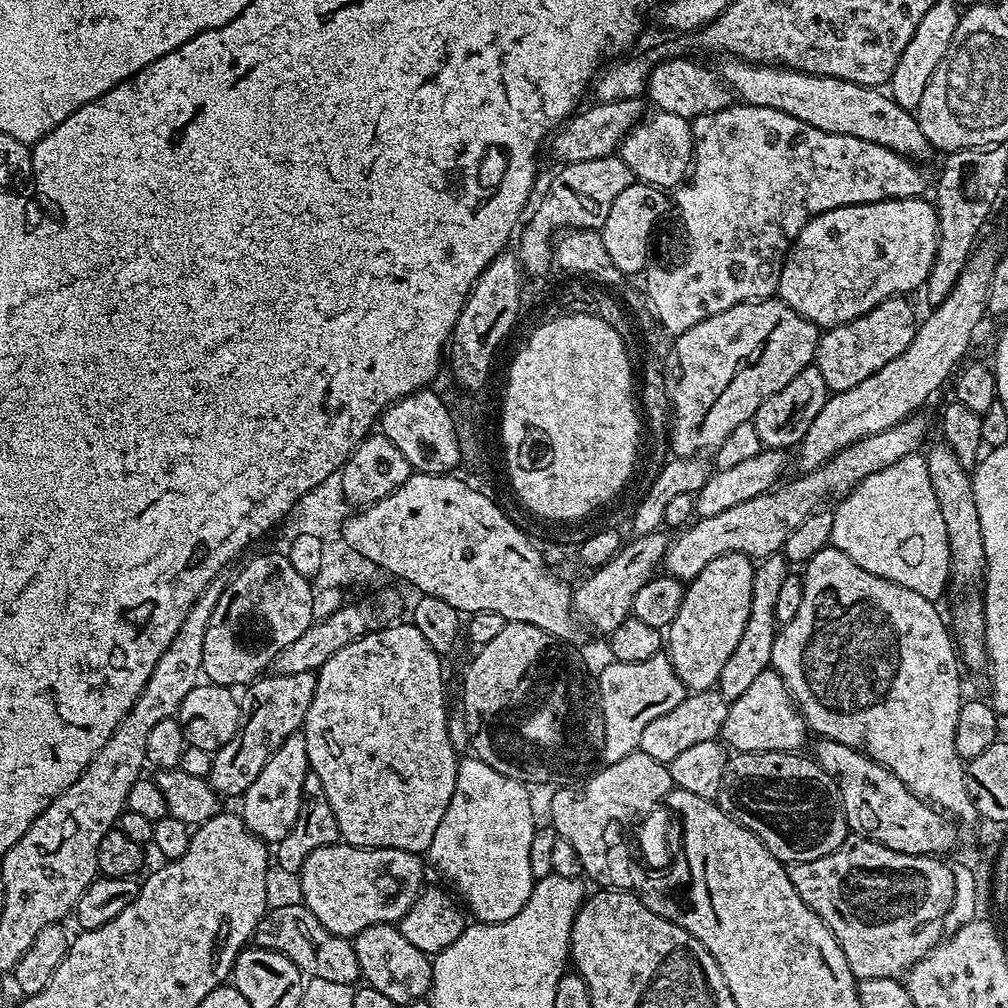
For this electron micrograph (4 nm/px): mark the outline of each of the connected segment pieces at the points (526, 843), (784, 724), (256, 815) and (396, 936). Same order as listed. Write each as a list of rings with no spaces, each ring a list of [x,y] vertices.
[[[468,754],[457,763],[456,781],[454,782],[454,794],[450,798],[450,806],[446,806],[446,814],[442,814],[442,822],[438,822],[438,830],[434,830],[434,842],[430,842],[426,853],[426,860],[429,865],[432,864],[460,891],[459,899],[466,905],[467,911],[473,912],[475,919],[481,924],[497,924],[498,922],[506,922],[510,918],[514,918],[514,914],[518,914],[518,910],[522,910],[522,906],[526,906],[526,898],[530,898],[532,893],[533,879],[530,870],[530,838],[534,838],[538,827],[538,821],[532,817],[532,800],[528,797],[530,792],[529,785],[518,782],[514,778],[506,778],[506,774],[498,774],[498,770],[494,770],[494,766],[486,766],[486,762],[482,762],[475,754]]]
[[[769,670],[754,678],[742,698],[729,703],[722,740],[736,752],[800,752],[808,736],[810,729],[788,687],[776,671]]]
[[[300,734],[286,738],[286,742],[282,742],[282,746],[274,750],[266,766],[262,766],[262,774],[254,778],[254,782],[239,801],[240,808],[238,807],[244,824],[259,840],[262,840],[262,834],[268,834],[268,826],[294,826],[302,802],[302,782],[306,782],[306,774],[309,771],[306,742]]]
[[[396,924],[366,926],[352,940],[363,983],[369,988],[386,994],[390,1002],[406,1006],[415,1000],[425,999],[432,990],[432,960],[429,953],[418,950],[418,946],[402,938]]]

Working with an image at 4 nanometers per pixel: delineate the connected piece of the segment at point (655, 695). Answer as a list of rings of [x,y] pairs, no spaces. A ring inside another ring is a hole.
[[[664,654],[646,658],[646,662],[608,662],[598,672],[598,687],[600,709],[604,715],[604,764],[613,764],[637,751],[646,725],[666,714],[666,710],[674,710],[686,695],[684,683]]]

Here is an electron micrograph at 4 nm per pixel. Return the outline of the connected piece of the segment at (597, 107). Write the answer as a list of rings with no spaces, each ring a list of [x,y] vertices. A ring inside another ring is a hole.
[[[621,98],[605,104],[596,102],[593,103],[593,108],[588,108],[585,112],[580,110],[569,116],[550,136],[552,156],[557,160],[557,165],[590,162],[590,158],[602,158],[603,156],[613,155],[619,149],[620,143],[624,141],[628,131],[645,119],[645,101],[641,100]]]

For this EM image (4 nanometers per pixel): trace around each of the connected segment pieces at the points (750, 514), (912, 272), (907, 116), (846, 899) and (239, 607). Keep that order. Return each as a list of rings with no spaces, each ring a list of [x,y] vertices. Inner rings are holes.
[[[913,414],[878,434],[846,446],[841,452],[831,456],[821,468],[804,472],[789,484],[781,483],[771,492],[763,492],[746,502],[738,502],[738,506],[730,506],[730,510],[722,510],[722,514],[701,516],[689,523],[677,535],[681,536],[669,543],[664,555],[663,571],[687,582],[702,574],[706,562],[722,554],[741,552],[753,558],[777,555],[783,549],[786,538],[790,538],[790,534],[794,534],[794,530],[798,530],[798,526],[806,522],[809,514],[821,511],[827,505],[824,504],[827,500],[835,501],[847,496],[870,474],[919,453],[920,443],[928,432],[928,420],[922,415],[924,414]]]
[[[911,196],[905,200],[879,200],[873,204],[851,204],[818,214],[796,235],[784,257],[780,271],[779,299],[811,321],[827,330],[866,315],[874,306],[892,296],[904,296],[923,289],[936,257],[936,241],[940,238],[940,222],[936,210],[927,199]]]
[[[740,57],[725,59],[719,75],[733,93],[743,102],[750,105],[766,106],[770,109],[782,110],[815,129],[825,130],[832,134],[846,134],[850,137],[862,138],[863,141],[874,142],[875,145],[886,146],[896,153],[912,160],[922,160],[932,147],[915,115],[898,106],[889,93],[877,88],[868,88],[863,84],[846,82],[844,79],[834,79],[829,76],[808,75],[805,72],[795,71],[781,65],[756,65]]]
[[[850,834],[838,850],[822,858],[814,858],[814,862],[787,865],[787,870],[802,902],[806,902],[806,906],[826,922],[838,946],[842,946],[842,954],[846,954],[846,962],[850,962],[850,970],[857,981],[862,981],[903,977],[940,943],[946,932],[944,919],[956,896],[953,869],[947,868],[940,860],[943,859],[936,856],[902,854],[865,836]]]
[[[272,552],[269,556],[256,556],[233,580],[229,579],[225,583],[222,590],[222,598],[218,598],[218,606],[214,606],[214,614],[210,614],[210,622],[206,630],[206,638],[202,641],[202,666],[200,671],[205,681],[213,684],[223,684],[225,686],[247,686],[257,679],[261,674],[267,673],[269,668],[275,663],[276,656],[282,654],[282,650],[286,650],[286,646],[290,646],[290,642],[294,642],[294,638],[299,638],[310,625],[314,623],[312,619],[312,593],[313,585],[302,574],[298,574],[298,570],[294,570],[294,566],[290,566],[287,555]]]

